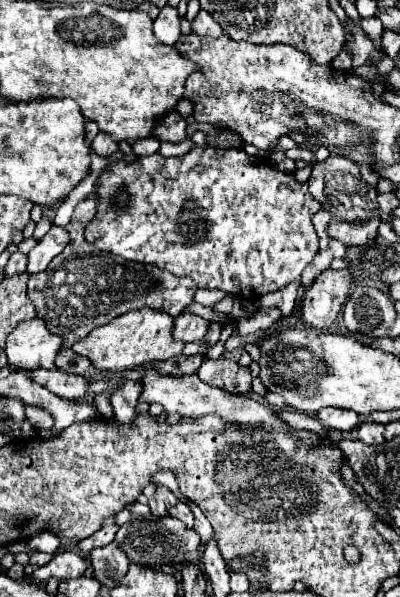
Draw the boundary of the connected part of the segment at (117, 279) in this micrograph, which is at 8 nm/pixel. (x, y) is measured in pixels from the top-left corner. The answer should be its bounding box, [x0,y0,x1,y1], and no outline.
[27,198,198,346]

